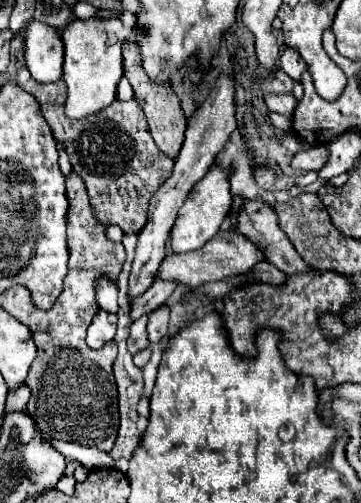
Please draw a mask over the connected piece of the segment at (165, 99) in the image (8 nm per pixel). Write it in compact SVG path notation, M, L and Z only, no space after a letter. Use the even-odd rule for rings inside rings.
M132 47L132 49L122 49L123 55L123 69L124 77L130 81L132 89L134 89L134 99L138 101L138 105L142 107L148 125L150 125L150 133L154 137L156 147L168 155L170 159L176 159L176 155L180 153L182 141L184 141L184 131L186 131L186 117L182 113L180 107L180 99L178 95L166 85L166 87L158 87L154 83L148 81L148 77L144 75L142 63L140 63L140 49L139 47Z

